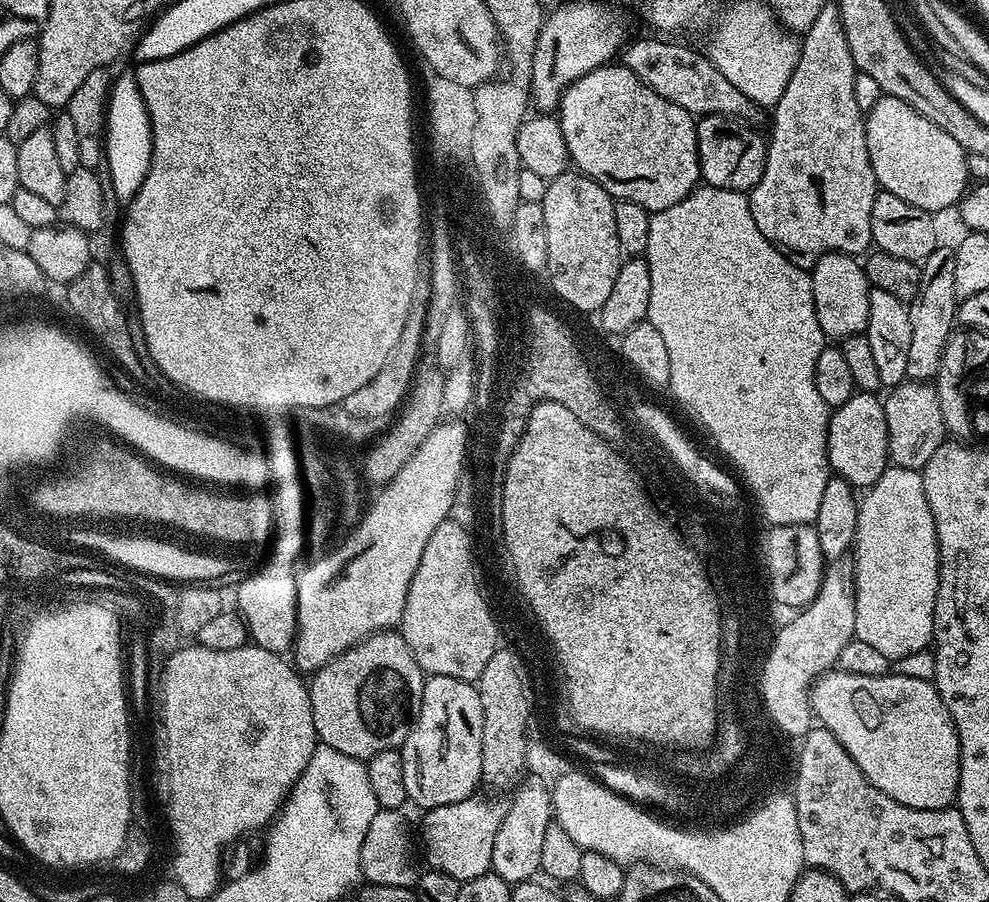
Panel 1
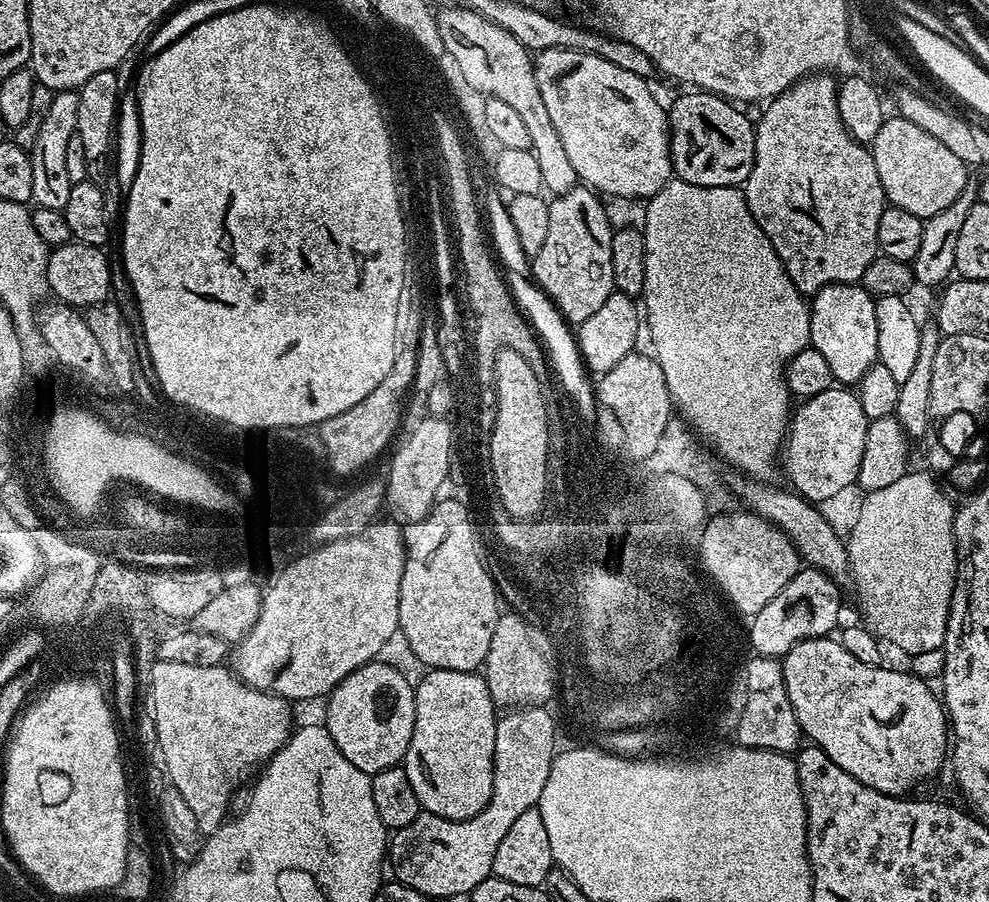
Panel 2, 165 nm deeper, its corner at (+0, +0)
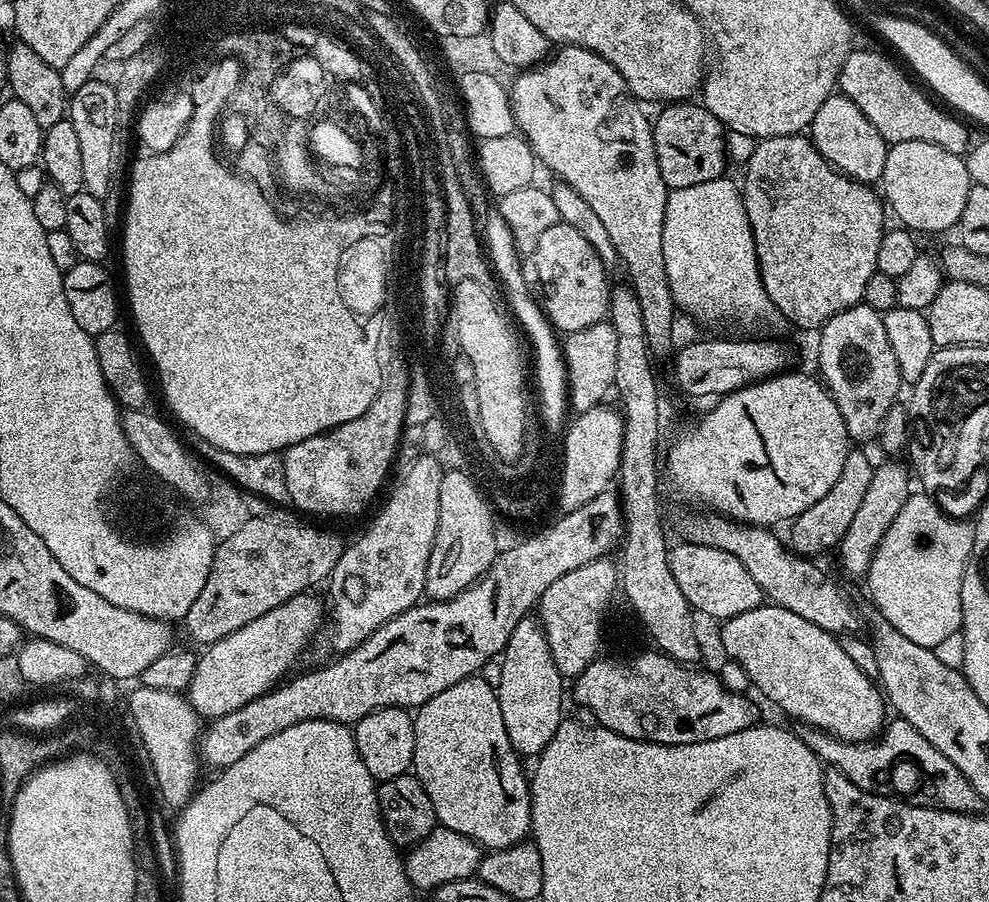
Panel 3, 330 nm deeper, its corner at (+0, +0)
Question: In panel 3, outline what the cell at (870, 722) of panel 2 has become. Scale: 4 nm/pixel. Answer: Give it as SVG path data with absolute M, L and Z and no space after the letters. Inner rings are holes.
M761 602L754 610L746 610L746 614L723 621L721 628L724 629L720 632L720 640L729 656L727 659L740 665L753 689L757 688L770 703L777 704L796 722L829 732L847 744L859 744L880 735L886 723L885 697L873 677L862 674L862 670L854 666L833 633L814 626L814 622L806 622L806 618L794 614L794 610L786 610L771 602Z

